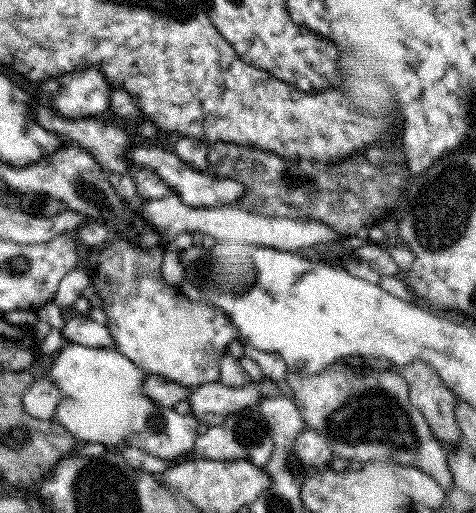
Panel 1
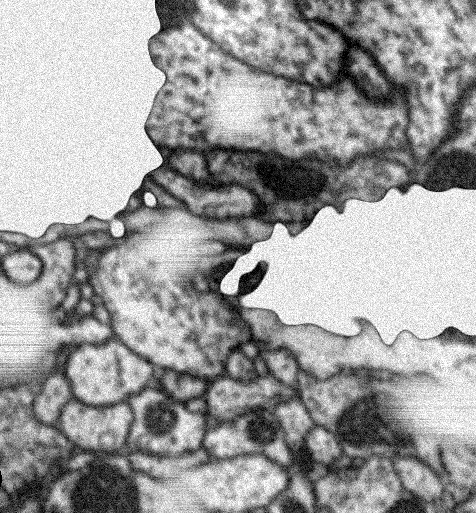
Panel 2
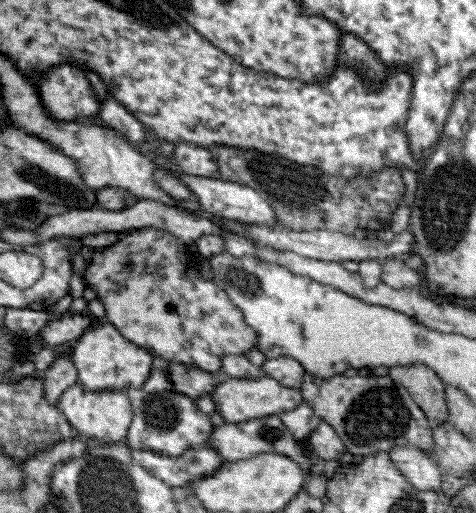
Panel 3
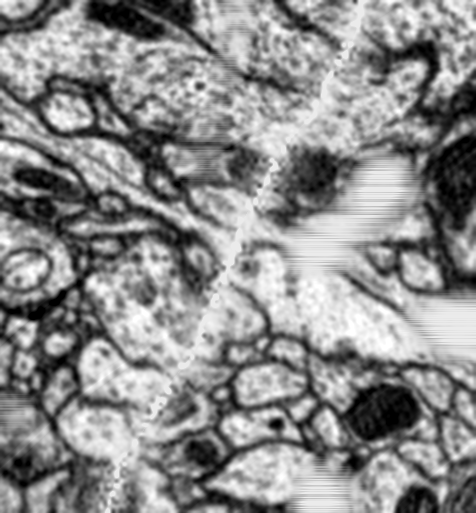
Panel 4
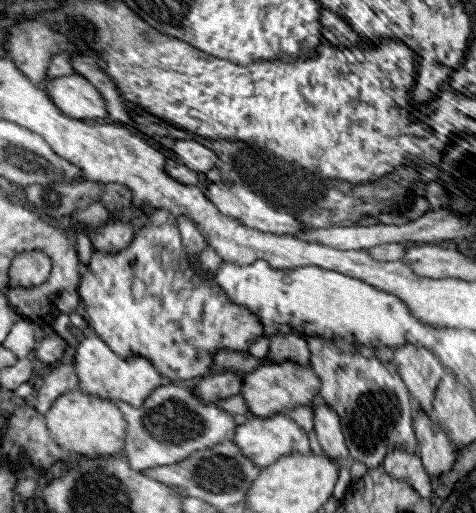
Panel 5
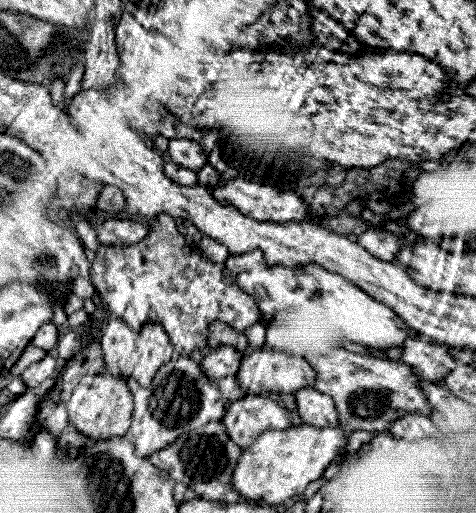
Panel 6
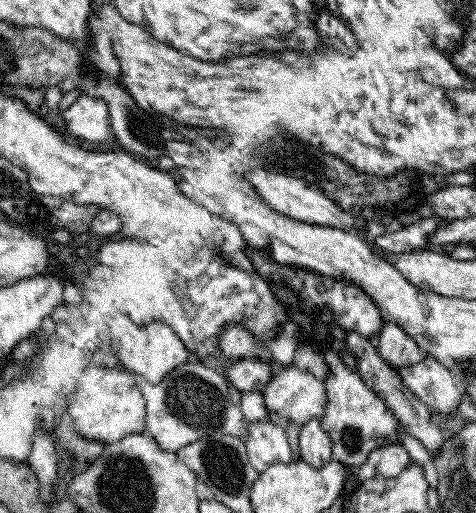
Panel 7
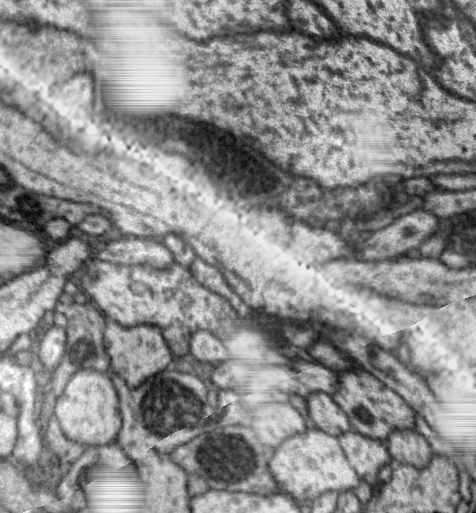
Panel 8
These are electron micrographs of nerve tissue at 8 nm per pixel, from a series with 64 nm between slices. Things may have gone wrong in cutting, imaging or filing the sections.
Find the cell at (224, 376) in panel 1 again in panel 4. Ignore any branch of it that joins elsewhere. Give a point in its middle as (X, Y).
(240, 355)

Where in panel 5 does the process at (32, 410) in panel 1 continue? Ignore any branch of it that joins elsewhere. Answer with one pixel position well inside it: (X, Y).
(62, 379)

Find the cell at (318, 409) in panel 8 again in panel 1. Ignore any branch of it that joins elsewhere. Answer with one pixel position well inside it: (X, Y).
(312, 450)

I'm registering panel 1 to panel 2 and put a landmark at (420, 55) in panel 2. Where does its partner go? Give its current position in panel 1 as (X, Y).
(419, 51)

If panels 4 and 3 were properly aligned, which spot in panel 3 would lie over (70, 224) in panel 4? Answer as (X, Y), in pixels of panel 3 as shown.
(61, 223)

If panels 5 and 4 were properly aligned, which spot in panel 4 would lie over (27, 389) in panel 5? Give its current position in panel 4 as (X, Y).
(33, 386)

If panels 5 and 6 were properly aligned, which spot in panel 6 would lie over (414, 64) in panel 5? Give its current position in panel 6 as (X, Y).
(433, 78)

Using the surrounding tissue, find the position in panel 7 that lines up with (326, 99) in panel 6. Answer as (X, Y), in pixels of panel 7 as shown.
(345, 91)

